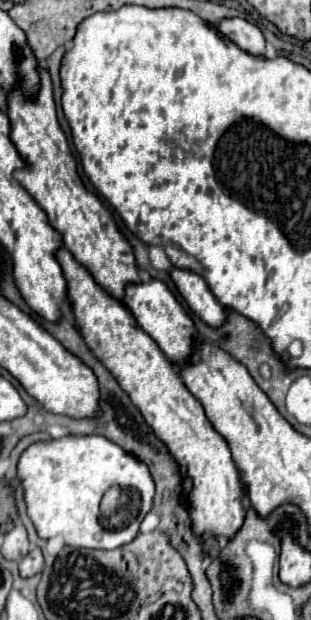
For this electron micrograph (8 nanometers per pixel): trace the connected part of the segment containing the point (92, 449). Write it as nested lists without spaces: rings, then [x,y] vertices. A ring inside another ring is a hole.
[[[67,435],[61,439],[35,441],[21,453],[17,477],[21,479],[27,515],[33,521],[37,535],[43,539],[59,535],[69,547],[117,549],[133,541],[139,523],[151,511],[155,495],[155,485],[147,465],[103,435]],[[111,485],[121,489],[131,487],[127,525],[117,529],[107,525],[105,519],[101,521],[101,499]]]

